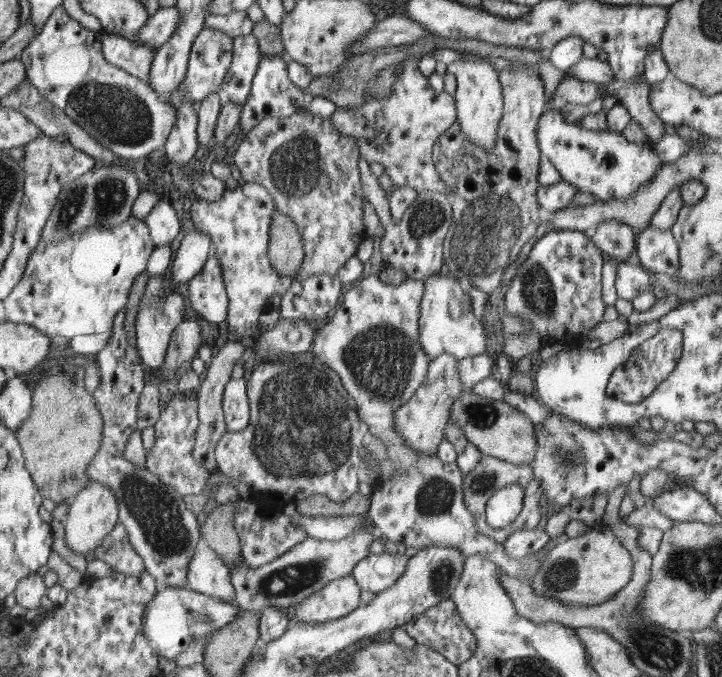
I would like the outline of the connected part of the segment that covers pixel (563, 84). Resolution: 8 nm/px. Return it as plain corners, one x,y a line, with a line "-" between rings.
566,77
560,82
556,90
551,109
552,111
560,111
561,107
566,103
580,106
589,104
596,98
603,98
597,92
599,87
598,84
572,80
571,77

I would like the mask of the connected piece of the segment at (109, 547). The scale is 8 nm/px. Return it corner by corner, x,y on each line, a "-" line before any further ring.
121,521
108,536
102,538
94,556
106,562
115,573
138,575
145,570
143,559
130,542
129,532

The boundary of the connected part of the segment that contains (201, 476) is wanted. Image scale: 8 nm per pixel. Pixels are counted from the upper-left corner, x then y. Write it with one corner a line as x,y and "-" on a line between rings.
175,395
165,403
158,422
153,426
155,442
150,452
147,452
146,467
152,474
158,474
158,478
162,478
162,481
173,486
181,494
200,495
211,473
204,465
200,465
193,455
200,424
200,406
198,406
196,395
186,398

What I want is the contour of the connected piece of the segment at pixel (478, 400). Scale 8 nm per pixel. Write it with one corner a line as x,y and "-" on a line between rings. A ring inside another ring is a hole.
467,390
454,402
453,408
450,410
450,422
452,420
455,420
456,425
464,430
468,442
474,443
484,455
490,455
510,463
526,465
532,464
536,458
538,441
535,422
527,414
504,401
504,398
500,400
484,398
482,395

